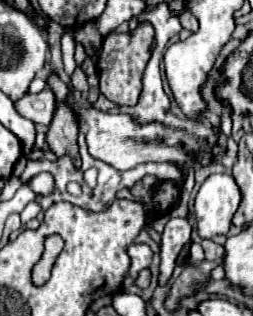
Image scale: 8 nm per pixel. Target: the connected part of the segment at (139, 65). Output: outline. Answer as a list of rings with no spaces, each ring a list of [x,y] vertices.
[[[140,24],[134,32],[128,34],[108,34],[98,52],[98,76],[100,76],[100,92],[118,106],[134,106],[138,102],[142,90],[142,74],[150,60],[150,52],[154,48],[154,30],[150,24]]]

